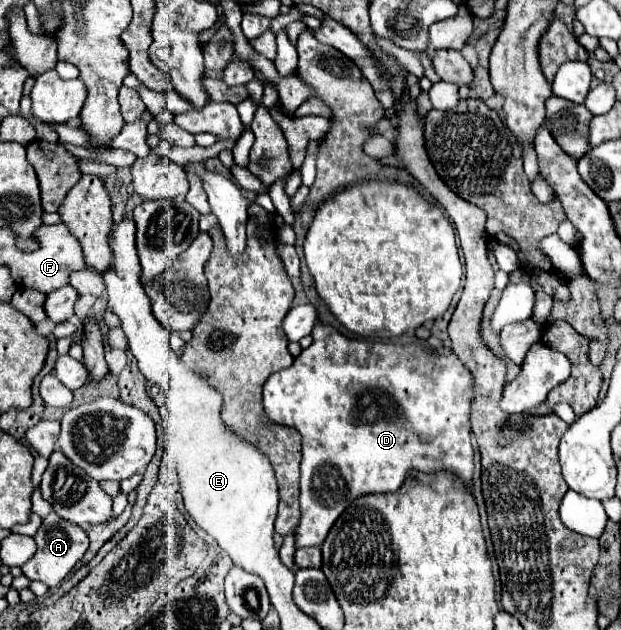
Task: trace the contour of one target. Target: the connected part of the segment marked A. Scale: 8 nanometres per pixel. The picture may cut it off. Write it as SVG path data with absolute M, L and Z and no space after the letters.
M50 512L46 516L46 520L42 520L42 526L38 528L34 540L38 544L38 550L22 566L22 570L24 570L24 574L30 580L40 580L40 582L48 584L50 588L58 586L66 578L66 574L76 566L76 562L84 556L84 552L88 550L88 536L86 536L86 532L80 526L60 518L56 512Z

